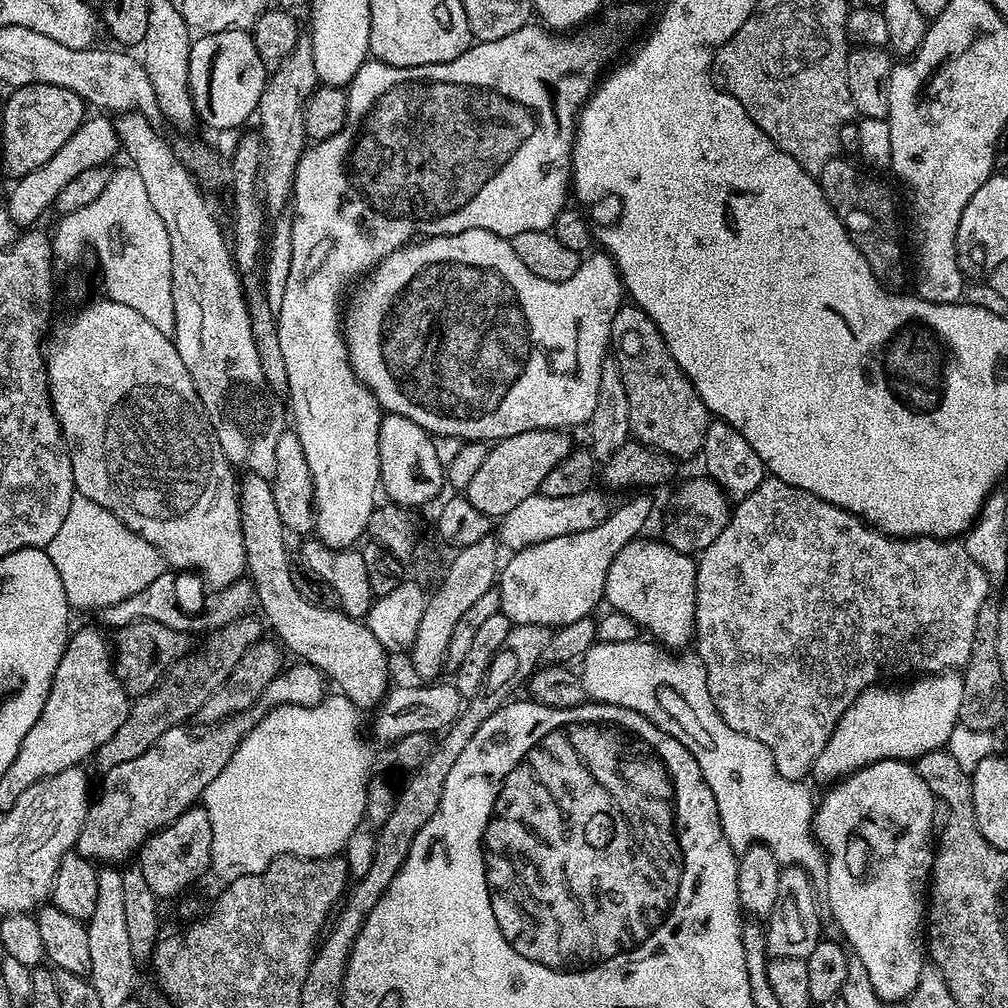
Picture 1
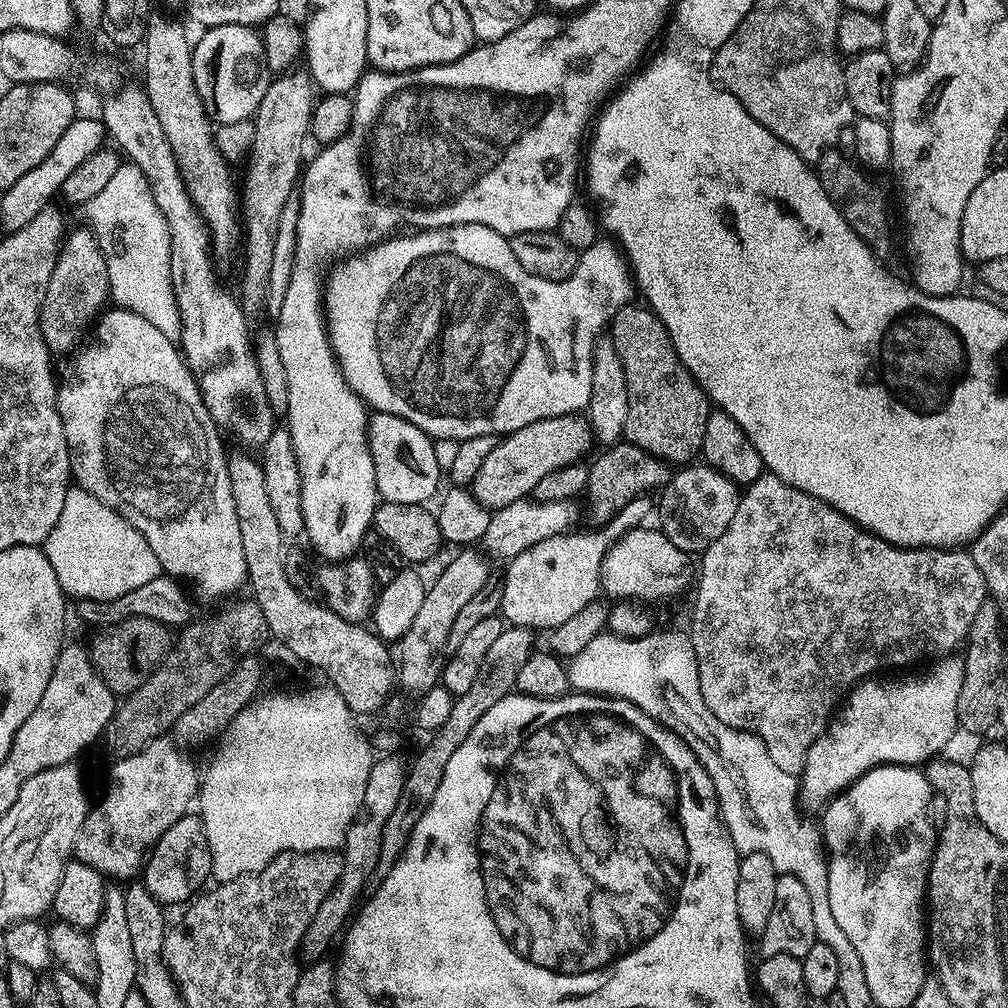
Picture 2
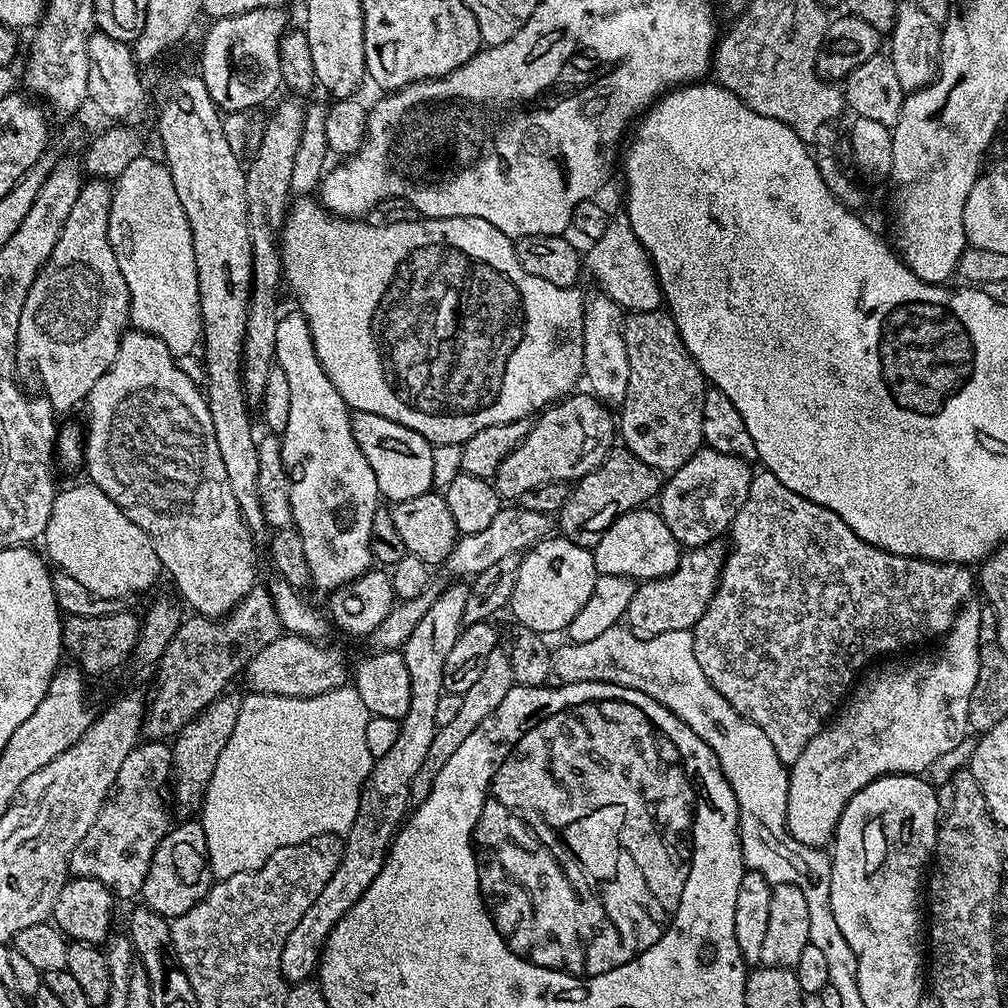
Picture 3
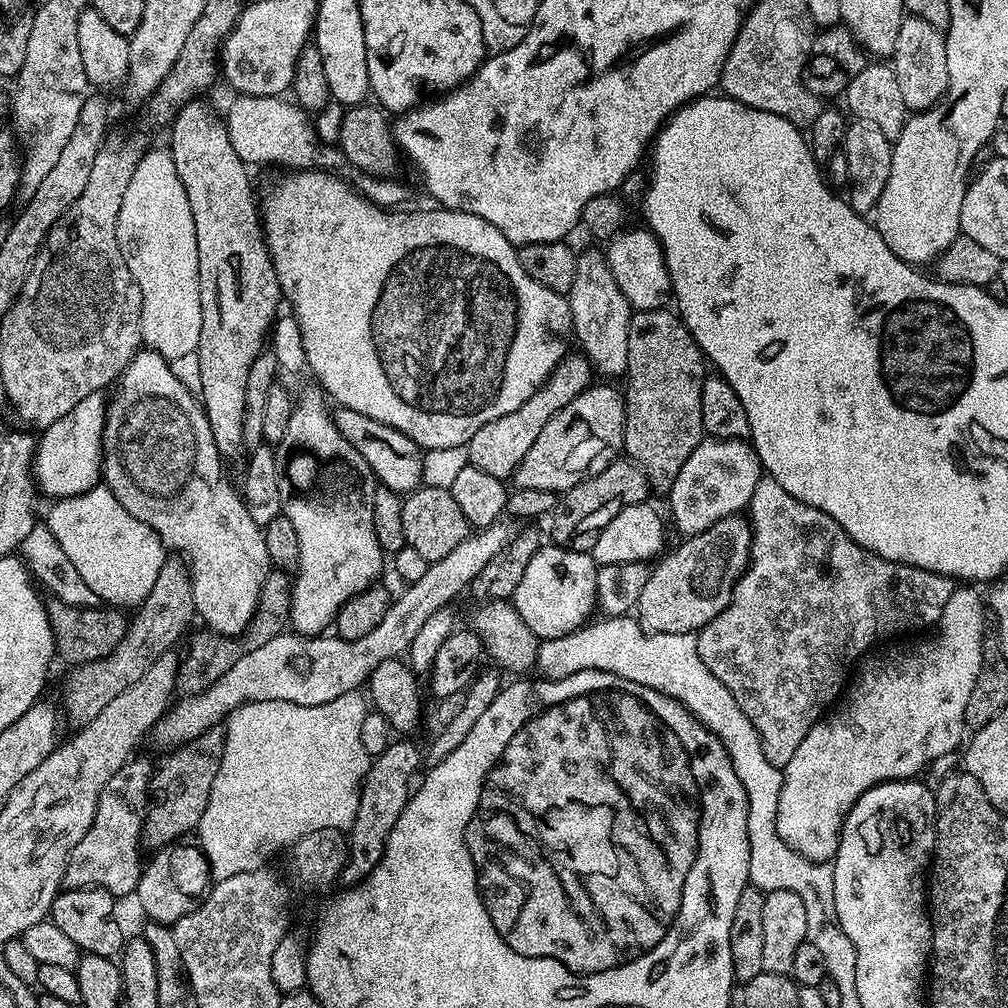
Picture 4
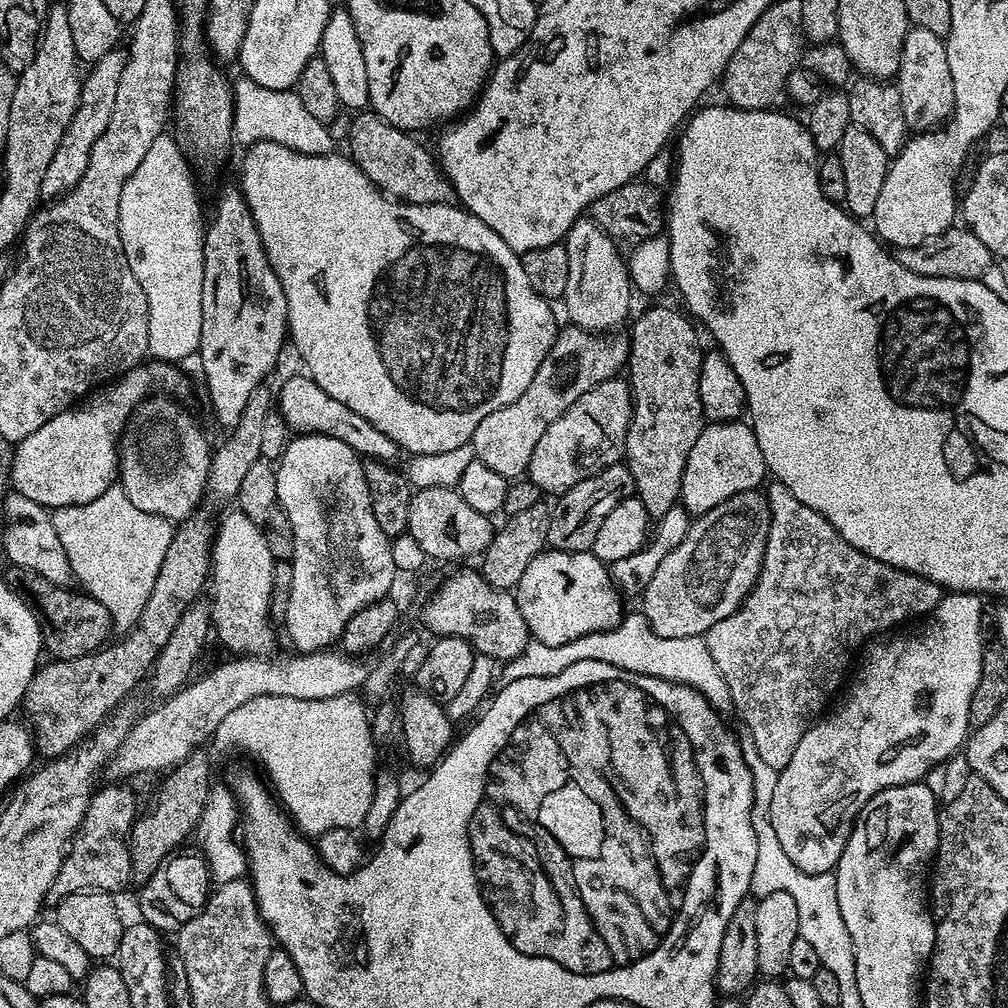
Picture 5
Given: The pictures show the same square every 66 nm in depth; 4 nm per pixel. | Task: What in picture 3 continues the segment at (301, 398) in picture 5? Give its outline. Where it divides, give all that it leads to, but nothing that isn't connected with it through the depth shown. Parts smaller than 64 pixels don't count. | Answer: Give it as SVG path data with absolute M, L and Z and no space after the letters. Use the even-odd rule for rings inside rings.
M353 411L351 417L354 442L358 442L358 450L366 454L366 462L370 462L374 478L378 478L378 490L385 501L418 498L418 494L433 487L433 445L429 444L426 438L422 438L422 434L398 422L390 422L390 418L382 418L378 414Z

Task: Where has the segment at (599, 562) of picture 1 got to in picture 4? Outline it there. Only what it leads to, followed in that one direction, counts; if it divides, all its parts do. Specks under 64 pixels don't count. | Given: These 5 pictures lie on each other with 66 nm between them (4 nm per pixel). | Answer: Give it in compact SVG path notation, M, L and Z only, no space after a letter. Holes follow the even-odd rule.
M541 546L534 554L534 558L530 558L526 570L522 573L522 582L518 582L518 590L510 597L511 603L515 604L522 622L526 622L526 626L530 626L530 630L534 630L534 634L541 640L562 638L589 623L588 615L597 607L597 569L596 561L587 552L572 552L569 548Z

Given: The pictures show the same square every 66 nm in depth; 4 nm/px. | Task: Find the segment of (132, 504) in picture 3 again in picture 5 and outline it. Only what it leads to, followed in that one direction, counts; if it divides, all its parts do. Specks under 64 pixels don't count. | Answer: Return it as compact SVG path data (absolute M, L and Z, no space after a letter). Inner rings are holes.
M153 394L143 400L136 411L132 413L131 423L125 427L119 441L118 441L118 484L124 489L126 498L130 498L130 502L134 502L134 506L138 506L138 510L142 510L146 514L154 514L160 516L164 520L179 522L188 519L193 512L197 511L200 499L205 499L206 489L208 486L208 475L210 474L210 462L212 461L212 452L210 451L210 444L208 448L208 440L204 437L204 432L198 425L192 421L192 416L180 404L175 404L175 399L169 398L164 394ZM239 510L219 517L210 557L210 611L215 639L217 636L232 651L229 653L263 656L273 651L276 636L269 615L273 563L261 525L250 522Z

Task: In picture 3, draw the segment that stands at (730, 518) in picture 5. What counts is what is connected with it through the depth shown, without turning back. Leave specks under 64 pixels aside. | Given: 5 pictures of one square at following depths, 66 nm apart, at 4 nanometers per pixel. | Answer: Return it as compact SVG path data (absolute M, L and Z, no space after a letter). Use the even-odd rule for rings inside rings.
M714 539L706 545L687 549L681 555L676 569L661 580L643 581L630 599L626 615L627 627L641 640L649 640L651 636L674 630L695 628L698 618L706 614L706 606L710 606L710 598L714 598L716 587L720 584L725 555L725 541Z

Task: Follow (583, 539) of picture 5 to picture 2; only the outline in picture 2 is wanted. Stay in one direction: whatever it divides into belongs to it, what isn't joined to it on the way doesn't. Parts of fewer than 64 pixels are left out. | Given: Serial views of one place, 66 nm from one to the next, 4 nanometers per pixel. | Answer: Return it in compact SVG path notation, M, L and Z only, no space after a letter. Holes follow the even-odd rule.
M617 442L605 447L603 451L604 453L602 453L596 461L591 461L588 470L588 486L586 489L586 497L588 496L588 516L593 520L593 525L596 526L604 526L612 522L612 519L614 519L631 500L636 500L639 496L646 495L651 488L656 488L656 490L663 489L674 475L673 469L669 467L665 461L658 459L657 456L650 455L646 450L642 450L633 444Z

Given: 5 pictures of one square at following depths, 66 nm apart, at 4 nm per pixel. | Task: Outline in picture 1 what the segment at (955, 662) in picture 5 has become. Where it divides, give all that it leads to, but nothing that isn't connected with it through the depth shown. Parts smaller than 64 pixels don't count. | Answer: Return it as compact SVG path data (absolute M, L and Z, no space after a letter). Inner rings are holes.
M949 670L921 675L908 682L913 684L908 684L905 688L884 688L885 686L865 688L836 723L834 734L830 734L826 746L818 754L811 775L817 776L820 780L828 780L827 782L836 782L880 760L912 762L922 754L943 749L948 743L951 732L958 725L963 681L963 675L959 671Z

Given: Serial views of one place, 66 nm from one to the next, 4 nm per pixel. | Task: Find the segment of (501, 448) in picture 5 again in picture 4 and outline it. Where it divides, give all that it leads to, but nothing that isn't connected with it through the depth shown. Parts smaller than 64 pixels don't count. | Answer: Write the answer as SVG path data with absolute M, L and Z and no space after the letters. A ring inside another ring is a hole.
M565 356L560 365L548 375L544 385L526 402L522 402L518 410L510 410L510 414L502 414L502 418L486 422L486 426L482 426L482 430L478 430L478 434L474 434L474 438L468 440L468 463L478 470L486 470L486 474L494 474L494 478L502 481L515 477L516 467L522 462L522 458L526 458L530 446L534 446L534 438L542 434L542 426L546 426L546 422L550 422L550 418L554 418L554 414L562 410L562 406L574 402L574 398L585 392L593 380L594 369L587 356Z

